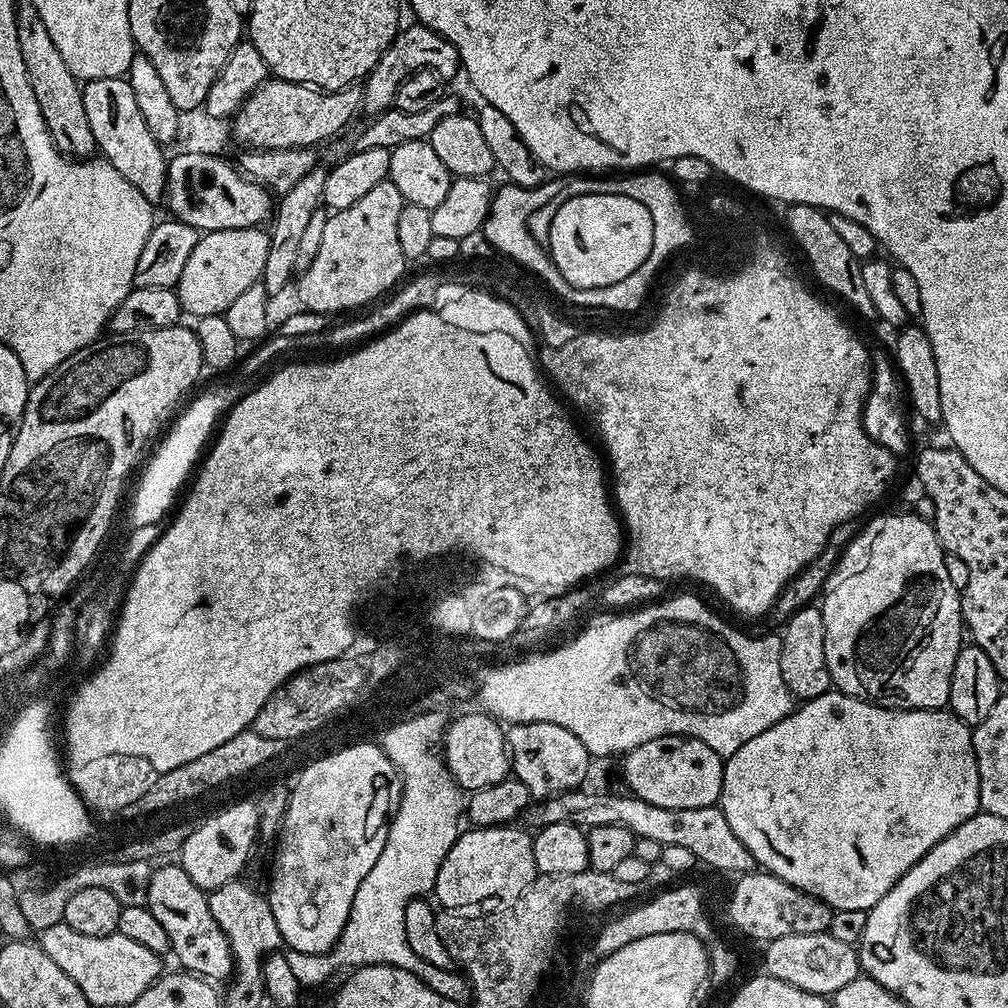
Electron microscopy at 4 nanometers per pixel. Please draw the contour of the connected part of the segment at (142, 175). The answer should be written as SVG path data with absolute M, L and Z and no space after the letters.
M115 76L114 78L98 78L87 81L83 85L84 105L86 106L86 118L90 118L90 130L96 139L97 149L102 153L103 159L126 178L126 182L133 184L140 195L153 202L163 201L168 186L168 160L164 156L165 149L150 134L150 126L142 118L142 110L138 110L138 102L134 99L134 90L130 90L127 79Z

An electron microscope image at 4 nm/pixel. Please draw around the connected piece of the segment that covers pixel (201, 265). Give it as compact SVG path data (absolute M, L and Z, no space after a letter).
M263 227L239 228L238 230L218 230L206 232L201 235L198 246L190 253L186 267L182 269L182 278L176 283L176 293L180 299L180 307L193 318L201 318L210 315L221 315L250 286L254 286L264 275L266 266L266 254L270 251L270 235Z

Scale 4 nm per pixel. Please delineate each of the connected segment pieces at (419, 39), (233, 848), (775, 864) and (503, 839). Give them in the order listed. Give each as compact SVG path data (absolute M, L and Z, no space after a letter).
M412 22L412 25L397 32L392 40L391 46L378 58L378 62L372 71L364 77L362 87L364 90L363 111L369 117L378 115L386 109L393 107L396 91L400 88L408 76L420 71L430 71L444 82L448 82L455 72L461 71L462 65L458 50L447 40L442 38L434 30L430 30L426 25L419 22Z
M240 800L237 804L222 809L217 816L202 821L200 825L197 823L185 844L179 848L178 862L186 874L190 874L194 886L210 893L218 886L226 886L226 882L237 879L243 873L240 871L247 866L259 836L259 807L248 800Z
M830 690L813 700L803 701L782 722L774 722L770 730L762 730L755 738L750 738L734 754L724 760L724 777L718 807L723 812L730 830L750 850L757 865L772 876L782 878L790 886L806 894L816 896L837 912L842 910L862 910L867 912L938 842L942 842L958 826L962 826L971 816L981 811L980 779L976 755L972 745L972 728L963 724L948 710L935 708L881 708L857 696L848 696L839 690Z
M497 826L495 828L469 827L469 832L461 831L454 846L440 860L438 878L434 889L435 903L440 908L454 906L480 906L499 898L522 894L526 886L536 881L533 833L517 826Z

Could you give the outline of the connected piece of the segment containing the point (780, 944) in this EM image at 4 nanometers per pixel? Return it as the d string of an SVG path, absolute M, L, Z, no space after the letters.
M829 932L786 934L786 938L767 941L765 948L768 949L764 952L763 971L810 994L831 998L838 990L842 990L842 986L854 982L862 975L859 951L851 944L838 942L838 938Z

